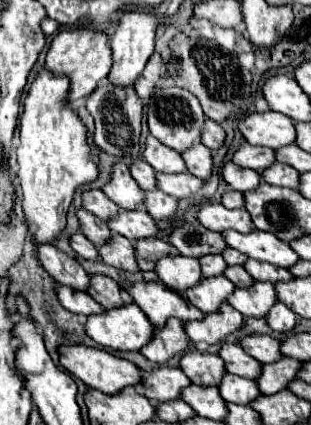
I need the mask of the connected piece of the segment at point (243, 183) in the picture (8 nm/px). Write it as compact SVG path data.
M225 163L223 167L223 179L235 189L235 191L251 191L251 189L257 189L259 183L261 183L261 175L259 171L253 171L253 169L243 169L235 163Z

